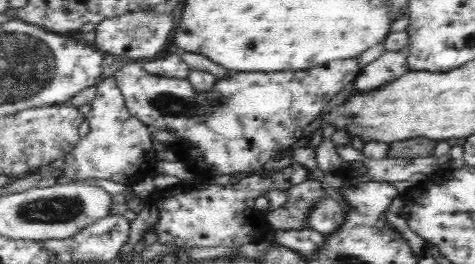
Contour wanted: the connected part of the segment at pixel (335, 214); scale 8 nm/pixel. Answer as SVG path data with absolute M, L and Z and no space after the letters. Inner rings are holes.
M329 199L329 201L319 203L317 209L313 209L306 225L314 231L319 231L319 233L329 237L341 231L349 212L347 207L341 207L337 201Z

